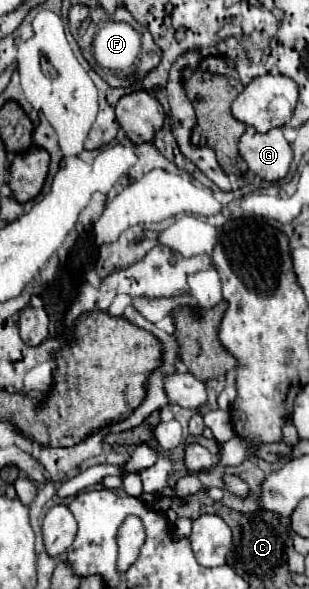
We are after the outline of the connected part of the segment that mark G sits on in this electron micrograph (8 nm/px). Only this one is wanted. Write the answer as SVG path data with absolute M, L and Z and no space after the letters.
M249 126L239 140L239 154L253 174L269 182L285 178L293 160L293 150L283 138L281 128L261 134Z

